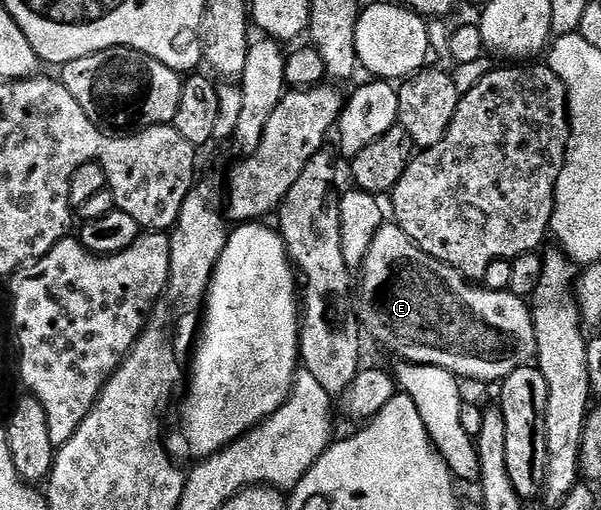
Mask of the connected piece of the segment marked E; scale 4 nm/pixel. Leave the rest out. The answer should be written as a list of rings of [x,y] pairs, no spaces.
[[[395,224],[381,226],[371,241],[366,260],[355,286],[355,313],[364,329],[398,359],[419,365],[437,365],[459,378],[500,383],[520,366],[530,365],[537,356],[533,311],[526,299],[507,290],[486,290],[474,284],[455,268],[427,256]]]

